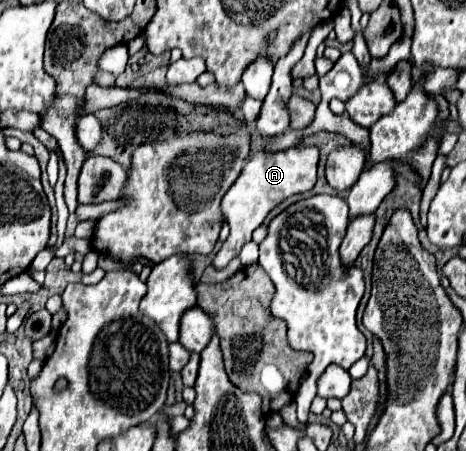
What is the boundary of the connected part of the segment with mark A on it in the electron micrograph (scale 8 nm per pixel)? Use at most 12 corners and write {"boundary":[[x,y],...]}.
{"boundary":[[318,148],[258,152],[222,198],[230,236],[240,254],[268,212],[316,184]]}

